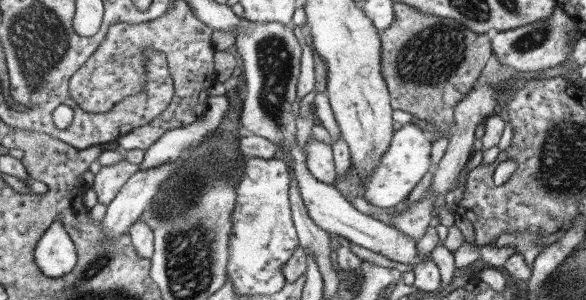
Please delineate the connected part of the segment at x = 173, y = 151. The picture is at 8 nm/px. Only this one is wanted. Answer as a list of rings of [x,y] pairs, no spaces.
[[[209,95],[207,103],[208,110],[205,111],[204,116],[191,125],[166,131],[149,149],[145,149],[143,161],[139,163],[139,170],[146,170],[177,160],[184,155],[187,149],[199,144],[205,135],[209,135],[213,129],[217,129],[219,121],[229,109],[229,99],[226,95],[221,95],[221,97]]]

